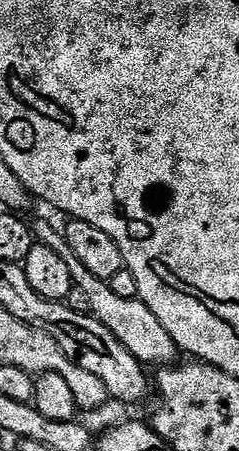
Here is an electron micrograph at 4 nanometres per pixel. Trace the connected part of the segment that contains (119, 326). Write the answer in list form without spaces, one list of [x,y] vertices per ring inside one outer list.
[[[41,220],[35,224],[35,236],[40,243],[45,244],[51,250],[61,253],[63,262],[67,262],[67,270],[71,270],[71,278],[76,288],[83,290],[83,294],[87,294],[87,298],[91,302],[91,314],[99,322],[103,322],[103,326],[107,326],[107,330],[111,330],[111,334],[115,334],[115,338],[119,338],[119,342],[123,342],[123,346],[127,346],[127,350],[131,350],[131,354],[140,360],[146,366],[169,366],[174,363],[173,360],[179,356],[179,349],[175,341],[171,338],[171,334],[167,334],[167,330],[163,330],[159,318],[155,318],[155,314],[151,314],[151,310],[138,298],[118,298],[115,290],[111,290],[106,281],[95,278],[95,274],[91,274],[87,270],[87,266],[83,266],[83,262],[79,262],[79,258],[75,258],[75,254],[68,252],[69,247],[65,241],[65,233],[60,227],[52,228],[47,221]]]

